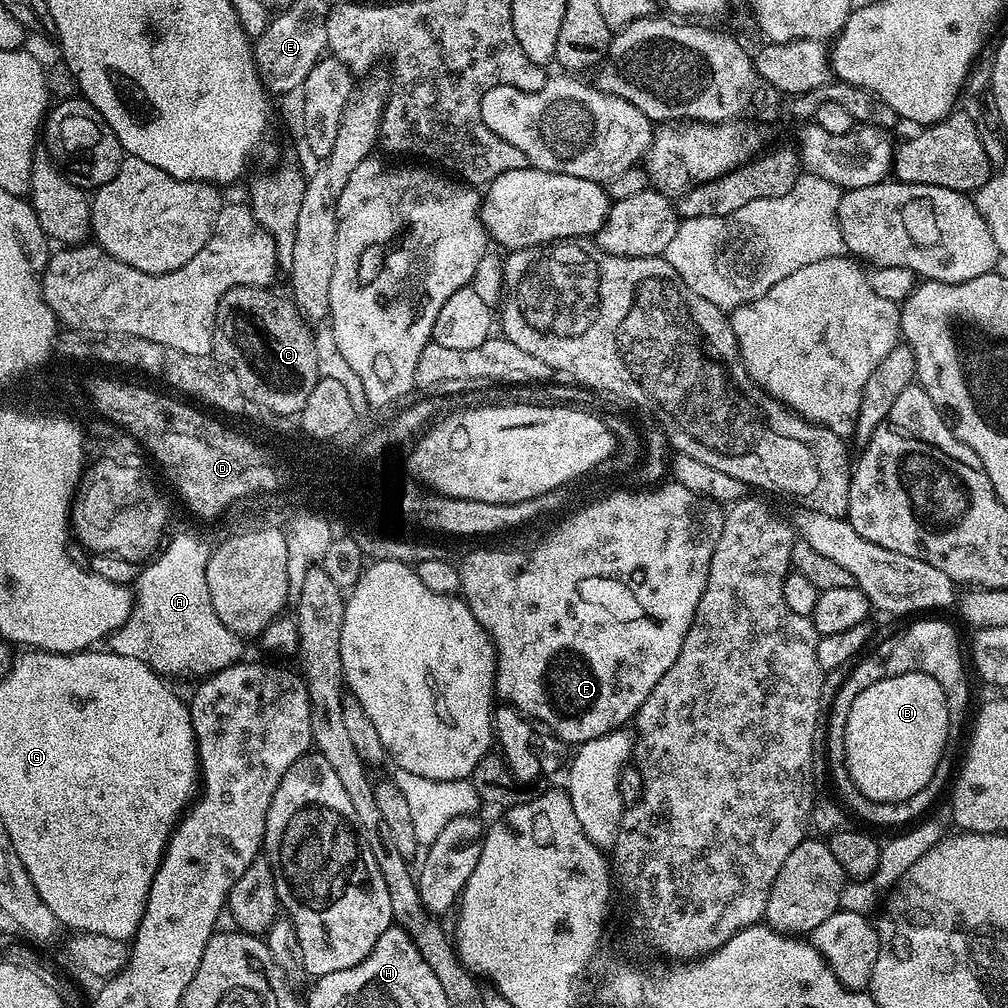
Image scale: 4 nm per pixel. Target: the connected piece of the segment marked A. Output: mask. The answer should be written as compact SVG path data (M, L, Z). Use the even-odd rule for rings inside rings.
M188 532L170 540L163 545L162 551L155 559L145 563L139 569L134 581L132 613L122 627L117 628L111 636L107 637L106 644L114 654L126 658L138 658L143 664L149 664L165 678L173 678L172 676L207 678L214 672L228 668L231 664L241 663L245 659L245 641L241 637L235 636L224 625L222 618L218 618L218 614L214 614L210 590L206 586L209 545L204 545L198 537L191 536Z

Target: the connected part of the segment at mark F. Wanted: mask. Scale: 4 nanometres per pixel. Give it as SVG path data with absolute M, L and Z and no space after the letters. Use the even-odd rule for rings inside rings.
M664 482L640 492L612 492L593 504L568 516L537 548L524 552L499 552L496 548L480 548L464 561L459 561L460 586L463 599L476 621L488 632L496 648L496 690L513 708L525 717L537 716L549 733L564 741L568 746L579 746L590 739L606 735L612 729L623 729L635 717L636 711L646 702L650 690L658 686L658 678L674 666L678 650L692 625L702 590L710 570L710 558L718 542L718 534L724 525L721 509L711 500L701 499L686 486L675 482Z

